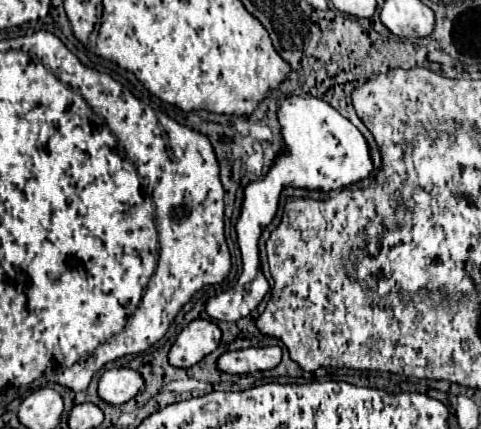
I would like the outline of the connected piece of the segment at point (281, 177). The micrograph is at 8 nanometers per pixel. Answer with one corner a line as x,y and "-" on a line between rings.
292,95
282,101
282,107
278,111
278,121
282,125
282,137
288,151
276,159
276,163
272,165
272,169
266,173
264,179
252,181
244,189
242,213
236,223
244,269
236,289
224,291
206,303
206,313
216,321
238,321
250,315
250,311
254,311
268,293
270,285
260,269
258,239
262,235
262,229
270,225
270,221
274,219
278,211
280,193
284,187
296,187
308,191
334,191
366,179
374,169
370,147
364,135
326,101

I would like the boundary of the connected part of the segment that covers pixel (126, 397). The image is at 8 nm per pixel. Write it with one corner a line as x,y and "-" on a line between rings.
120,367
120,369
104,371
98,385
98,395
106,403
122,405
134,399
142,389
144,389
144,377
134,369

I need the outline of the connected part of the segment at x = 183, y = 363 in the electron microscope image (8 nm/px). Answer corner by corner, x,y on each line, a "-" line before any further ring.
194,319
188,327
184,327
172,345
168,359
174,367
192,367
208,353
212,353
220,343
220,327
214,321

